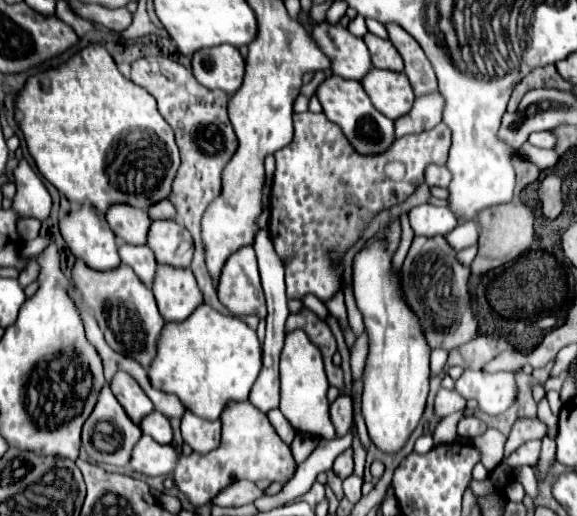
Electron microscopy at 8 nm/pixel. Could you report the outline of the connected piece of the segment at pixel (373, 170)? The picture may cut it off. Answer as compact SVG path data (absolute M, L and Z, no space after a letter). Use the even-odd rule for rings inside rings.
M323 112L293 114L293 128L295 128L295 136L291 144L275 152L277 166L271 188L273 216L269 218L269 234L273 238L277 254L287 258L287 266L285 266L287 298L301 300L305 294L315 294L319 300L325 302L339 290L343 276L343 264L339 262L339 266L333 266L327 258L327 252L337 250L339 256L343 256L345 250L357 242L357 238L365 230L365 224L371 220L375 212L387 208L389 200L407 198L415 190L415 184L423 182L423 172L427 164L433 162L443 166L447 162L447 152L451 146L451 130L445 124L437 124L427 132L411 134L395 140L391 150L387 150L387 154L375 154L375 158L363 158L363 154L355 154L355 150L351 150L351 144L347 142L347 138L343 138L343 130L339 130L339 126L327 120ZM393 162L399 162L405 168L399 180L393 180L385 170Z

